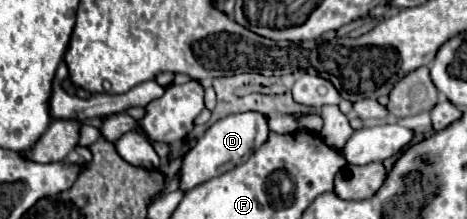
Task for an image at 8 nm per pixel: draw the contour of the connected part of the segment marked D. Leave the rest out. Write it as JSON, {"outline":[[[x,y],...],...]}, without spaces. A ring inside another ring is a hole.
{"outline":[[[235,113],[225,119],[219,119],[185,155],[181,189],[183,191],[193,189],[213,177],[231,171],[235,165],[241,165],[243,161],[247,161],[251,153],[255,153],[263,145],[263,141],[267,141],[267,137],[269,137],[269,125],[267,125],[267,117],[261,113]]]}

